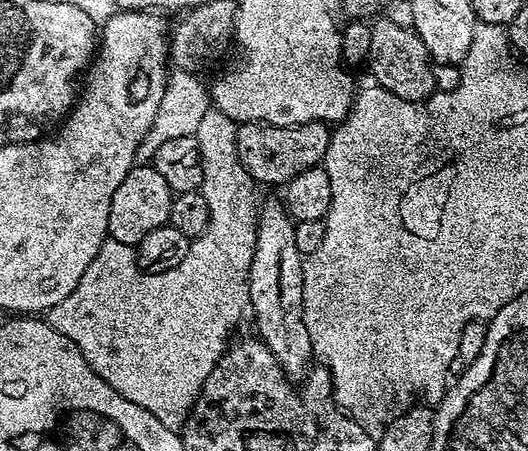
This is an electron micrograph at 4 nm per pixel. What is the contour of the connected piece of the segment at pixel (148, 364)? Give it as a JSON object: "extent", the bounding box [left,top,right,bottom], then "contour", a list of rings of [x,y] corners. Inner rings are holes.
{"extent":[46,109,255,432],"contour":[[[210,109],[195,133],[200,156],[202,157],[202,193],[208,202],[208,227],[197,239],[189,242],[186,258],[182,260],[182,265],[178,265],[178,269],[149,275],[147,271],[141,271],[138,264],[136,264],[136,250],[133,246],[122,241],[114,241],[109,237],[105,239],[102,249],[98,249],[98,257],[94,257],[94,261],[90,261],[86,273],[82,273],[82,281],[78,281],[74,293],[70,293],[70,297],[66,297],[66,301],[62,301],[57,307],[53,307],[46,315],[46,322],[49,326],[58,333],[62,333],[80,350],[82,357],[90,365],[90,369],[94,369],[94,373],[98,373],[98,377],[102,377],[102,381],[106,381],[106,385],[110,385],[110,389],[114,389],[122,397],[126,397],[126,401],[134,401],[134,405],[142,405],[142,409],[146,409],[146,413],[154,413],[154,417],[158,417],[158,421],[162,421],[162,425],[166,425],[166,429],[175,432],[179,432],[183,428],[193,403],[200,395],[200,390],[206,377],[212,372],[220,356],[224,354],[226,350],[224,338],[227,337],[228,330],[243,315],[246,315],[250,307],[248,301],[248,270],[252,260],[252,249],[255,246],[255,232],[253,216],[251,214],[248,216],[244,212],[244,199],[240,196],[244,191],[246,176],[243,167],[241,167],[238,161],[237,126],[230,117],[226,117],[220,111]]]}

